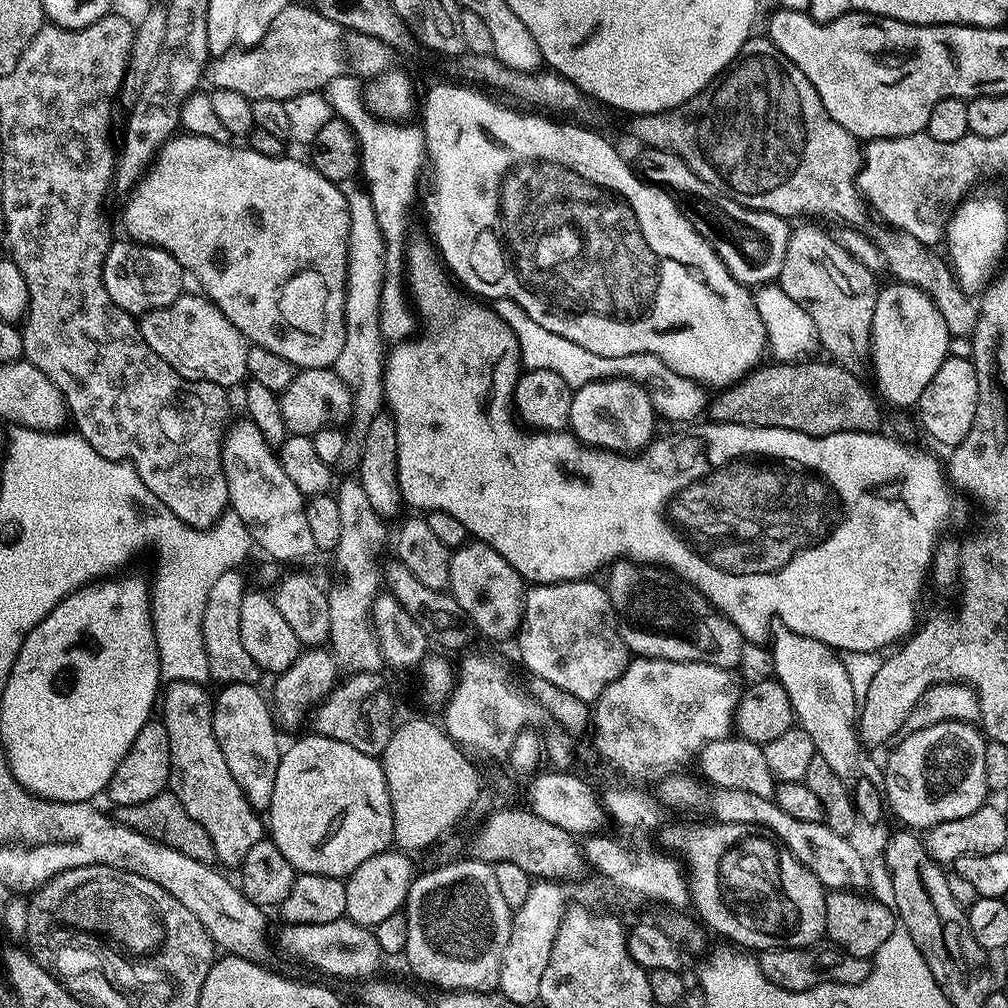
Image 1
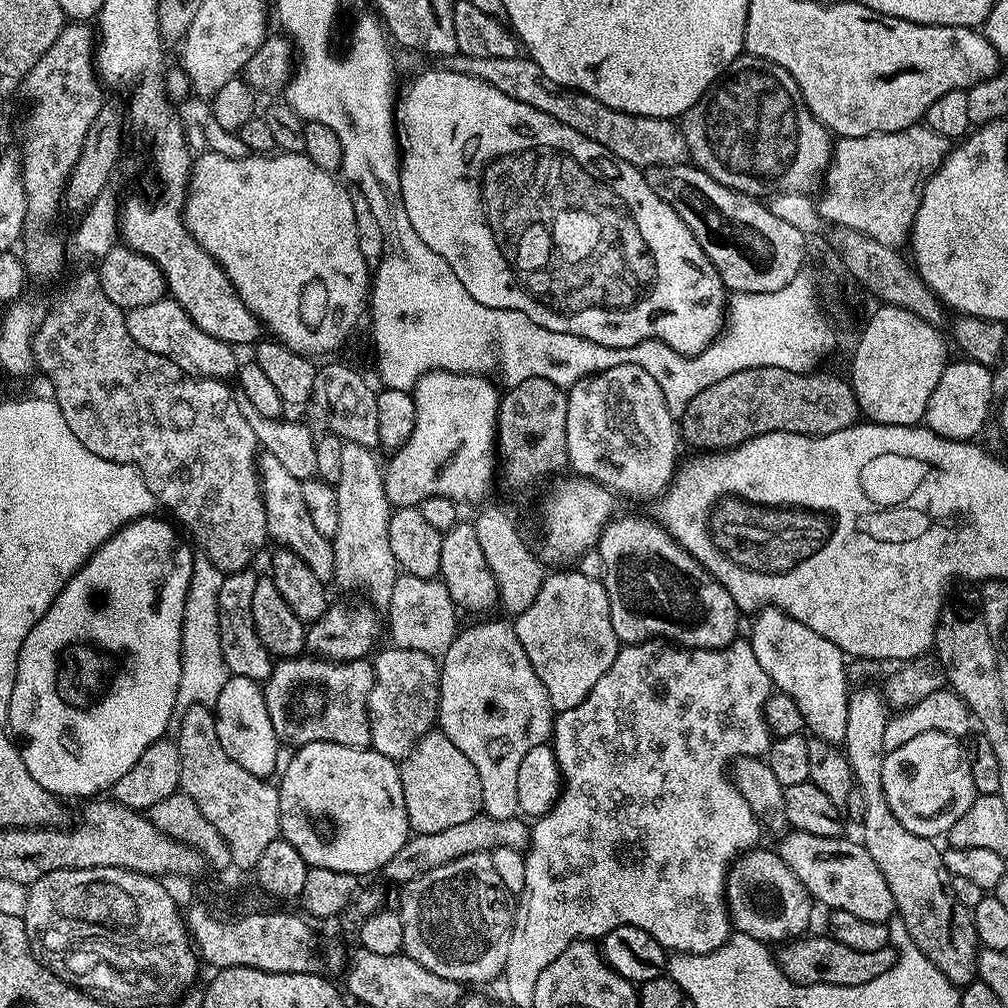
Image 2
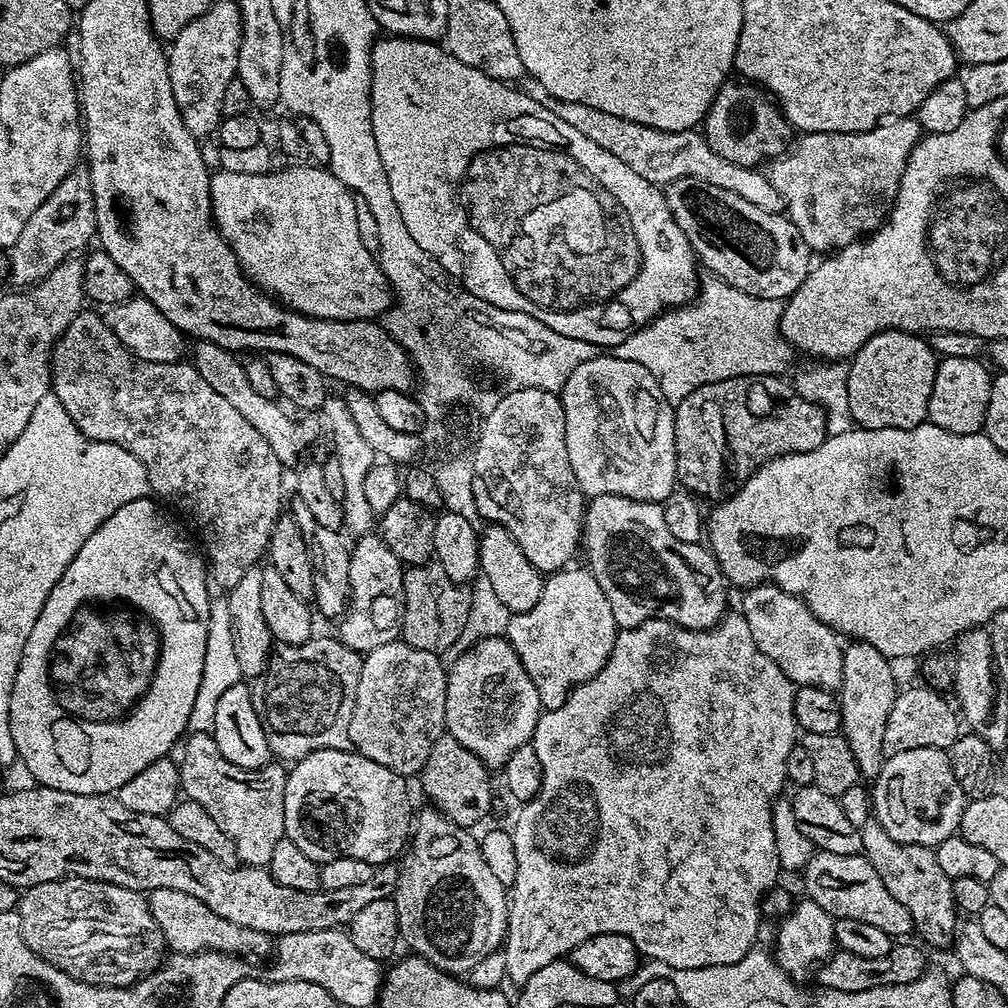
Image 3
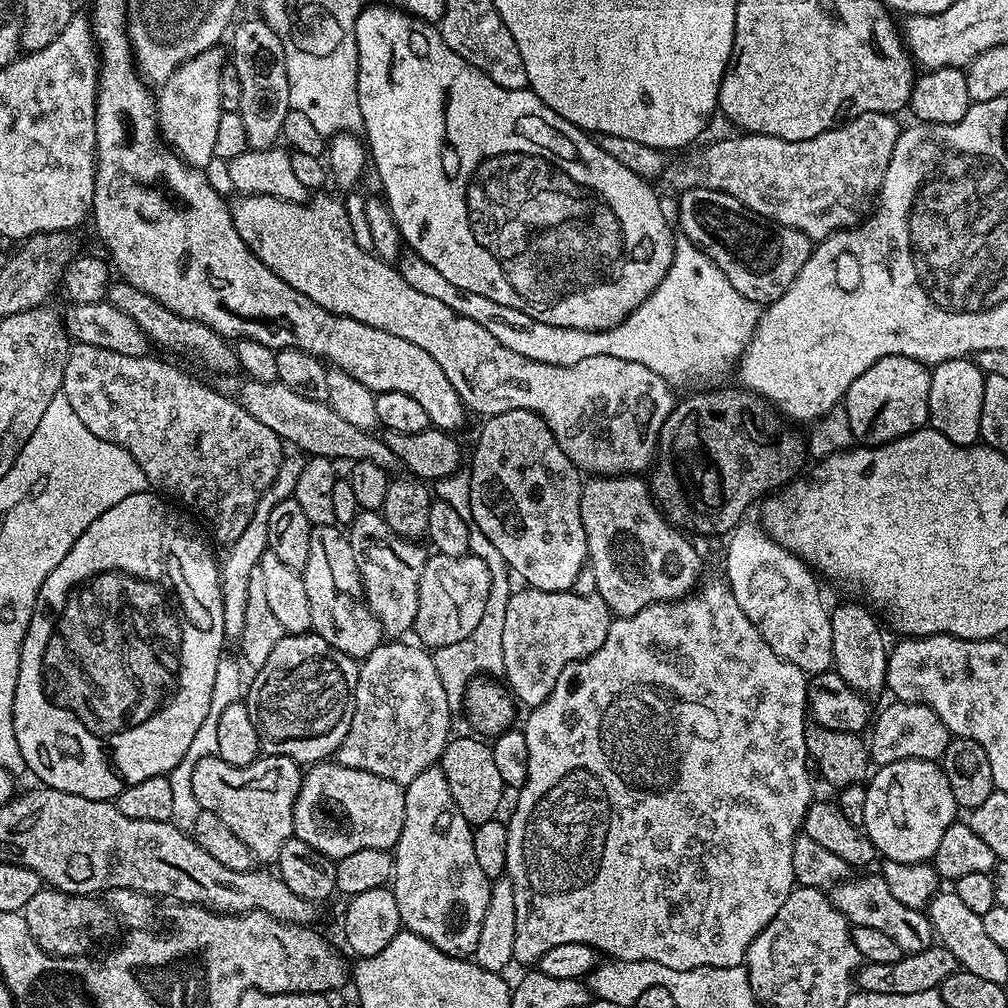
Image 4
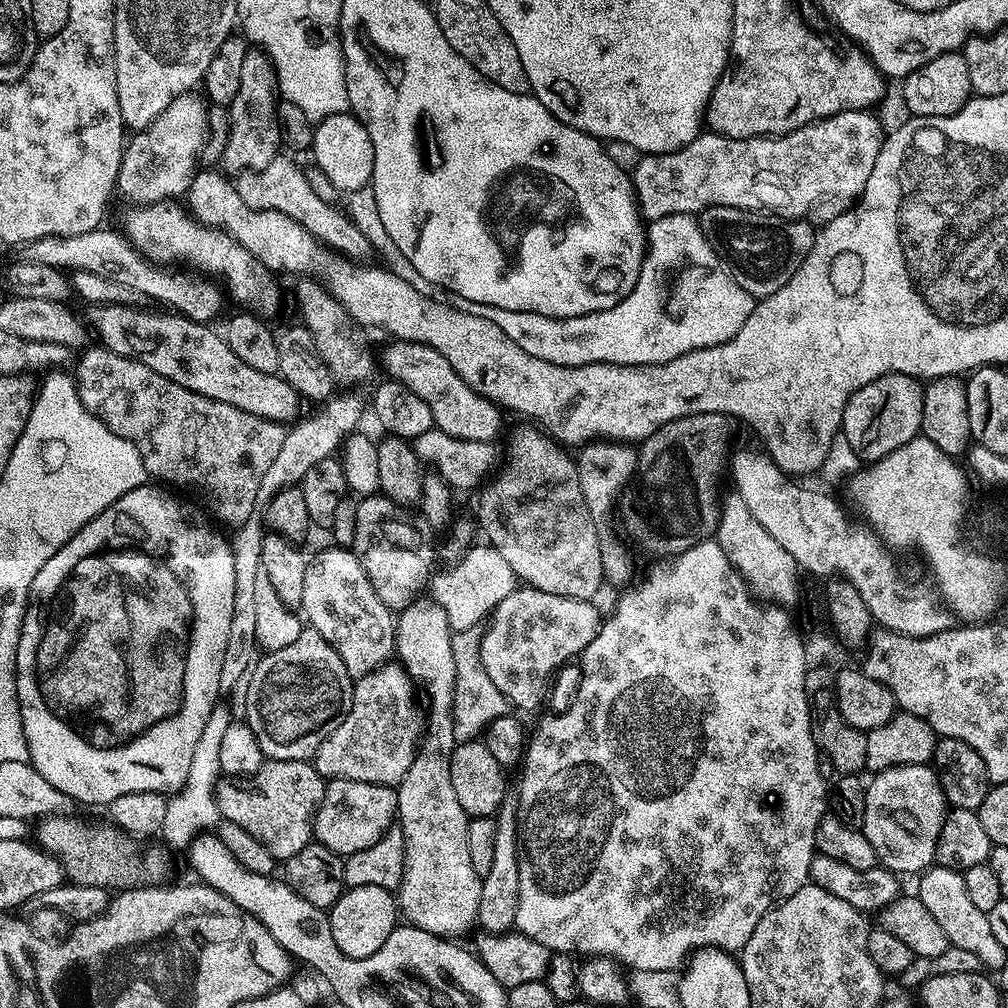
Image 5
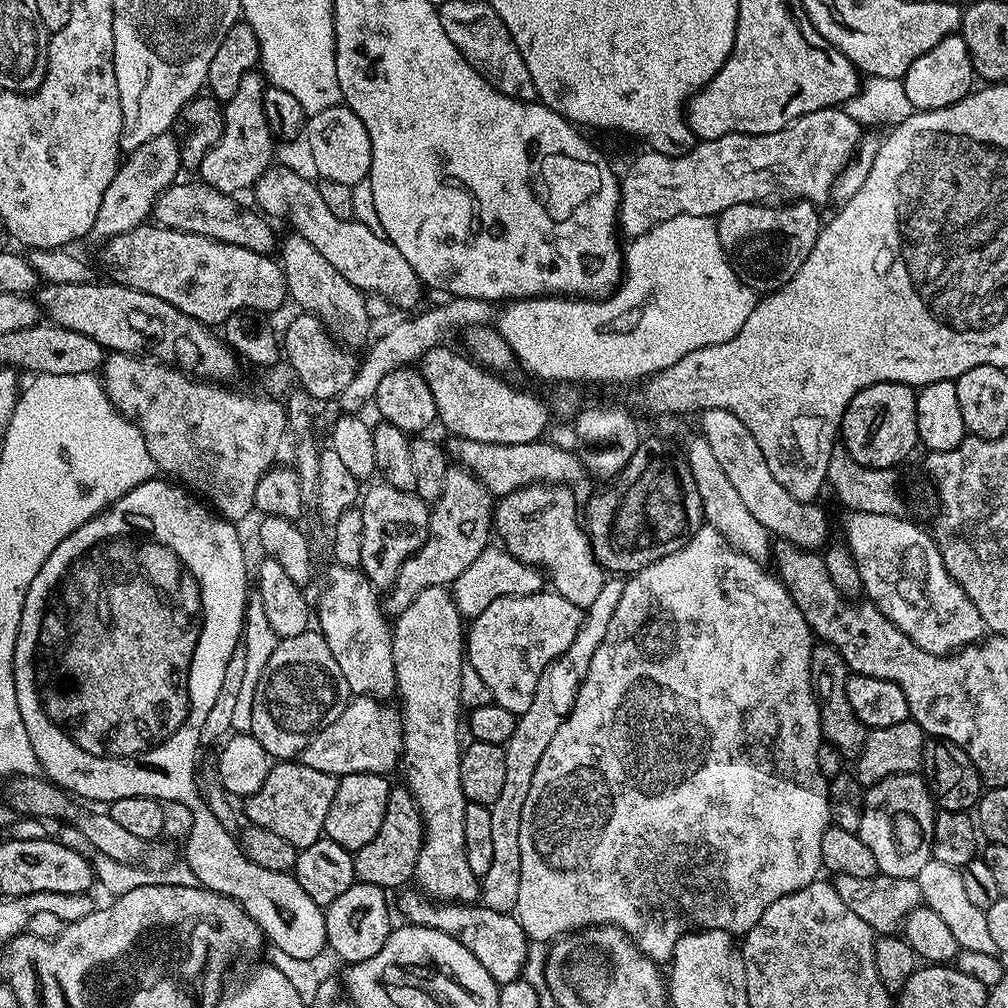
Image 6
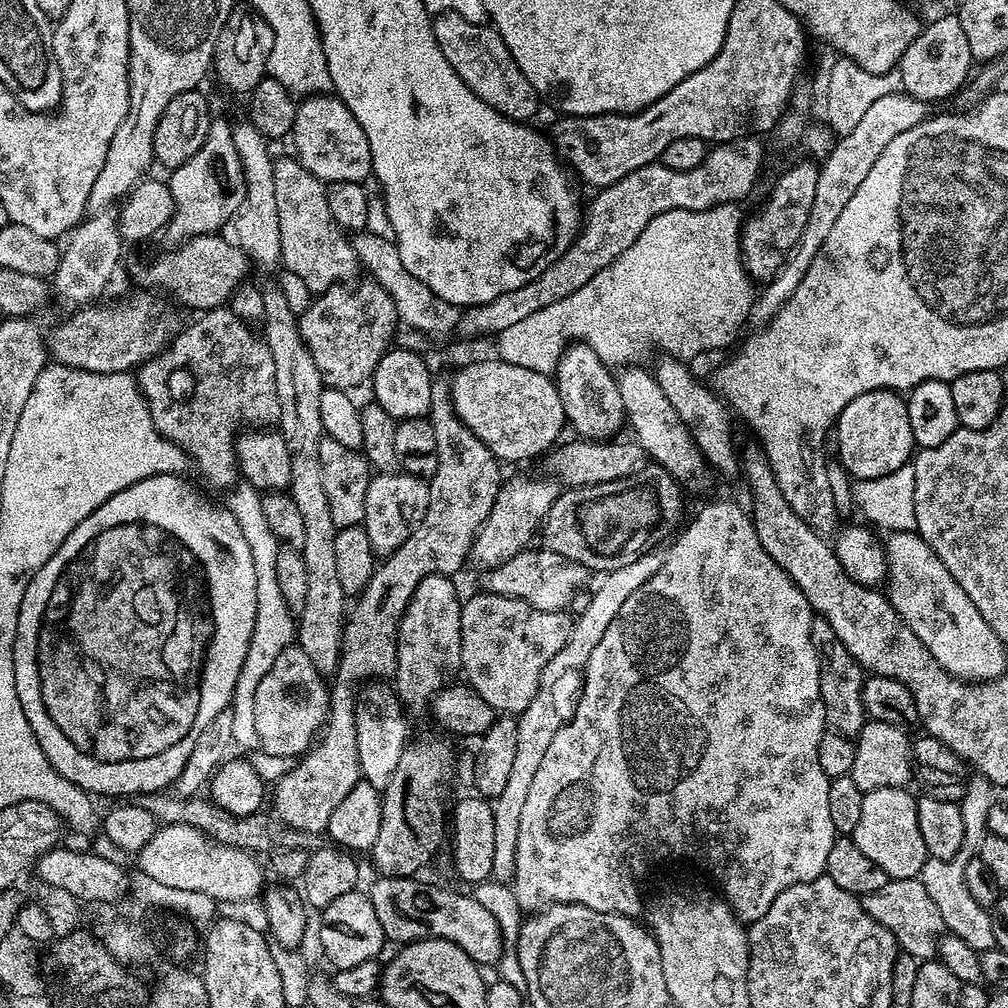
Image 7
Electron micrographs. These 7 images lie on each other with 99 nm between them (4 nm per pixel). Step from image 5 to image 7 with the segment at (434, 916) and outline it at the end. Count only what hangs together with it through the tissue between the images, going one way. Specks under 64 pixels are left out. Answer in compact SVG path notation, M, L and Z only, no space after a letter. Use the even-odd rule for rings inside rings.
M446 576L423 577L414 590L410 602L402 615L401 626L397 634L397 670L394 675L394 687L405 709L429 707L430 701L441 688L455 681L461 675L460 655L462 654L462 630L460 629L460 610L462 596L456 593L453 581Z

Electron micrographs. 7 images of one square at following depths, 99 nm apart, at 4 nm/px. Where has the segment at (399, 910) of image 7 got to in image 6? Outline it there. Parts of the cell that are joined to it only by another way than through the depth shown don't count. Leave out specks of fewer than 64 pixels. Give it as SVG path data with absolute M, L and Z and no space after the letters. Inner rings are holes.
M412 888L400 895L398 906L409 924L430 927L448 934L466 946L474 957L482 962L482 967L498 985L509 984L521 979L530 953L530 940L517 922L515 915L488 909L472 904L440 902L427 897L423 892Z

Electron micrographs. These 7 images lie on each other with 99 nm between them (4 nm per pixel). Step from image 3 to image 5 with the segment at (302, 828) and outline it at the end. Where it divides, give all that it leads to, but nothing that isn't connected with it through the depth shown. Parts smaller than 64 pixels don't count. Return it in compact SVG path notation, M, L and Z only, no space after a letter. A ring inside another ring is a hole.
M329 779L316 805L314 836L322 846L347 857L366 846L374 846L393 827L397 819L396 794L386 785Z

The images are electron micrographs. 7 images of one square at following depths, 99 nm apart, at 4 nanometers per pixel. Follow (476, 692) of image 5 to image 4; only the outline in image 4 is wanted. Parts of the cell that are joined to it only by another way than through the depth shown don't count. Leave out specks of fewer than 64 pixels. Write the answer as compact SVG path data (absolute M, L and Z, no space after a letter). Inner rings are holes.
M457 472L441 478L435 483L434 494L457 511L462 522L466 522L470 530L470 542L468 550L471 555L476 556L488 566L491 576L490 594L486 601L484 613L472 632L471 636L462 642L451 644L448 647L435 649L432 654L433 662L446 693L446 699L451 711L459 713L465 705L465 694L468 685L482 675L494 678L501 677L504 672L504 659L502 658L503 627L506 623L506 609L509 598L512 596L513 587L510 586L512 579L509 565L505 562L502 553L495 547L494 543L487 538L486 534L480 530L478 524L474 522L472 507L470 506L470 478L467 473Z

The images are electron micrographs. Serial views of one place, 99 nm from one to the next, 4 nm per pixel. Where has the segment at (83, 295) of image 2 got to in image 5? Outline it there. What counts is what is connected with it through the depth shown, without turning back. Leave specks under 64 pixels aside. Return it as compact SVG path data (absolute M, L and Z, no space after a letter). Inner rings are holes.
M92 346L81 351L79 356L74 379L82 406L114 434L126 438L135 446L144 469L153 481L193 492L208 507L214 519L229 524L232 530L239 528L252 512L257 511L258 485L262 483L262 474L266 474L270 462L274 462L278 449L282 447L285 425L246 414L234 406L226 406L226 402L214 402L194 390L186 390L186 386L178 386L178 382L170 382L170 378L154 374L150 366L114 354L109 348Z

